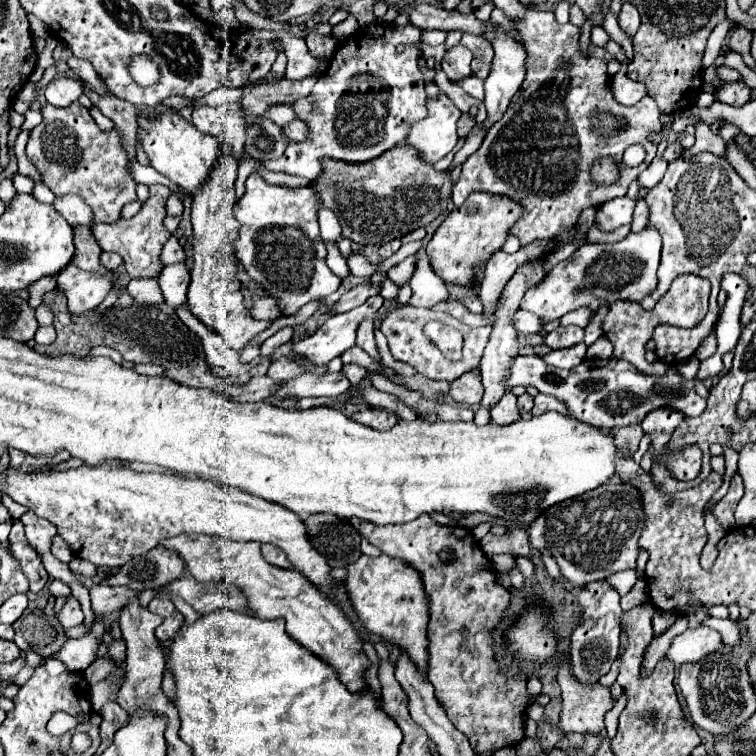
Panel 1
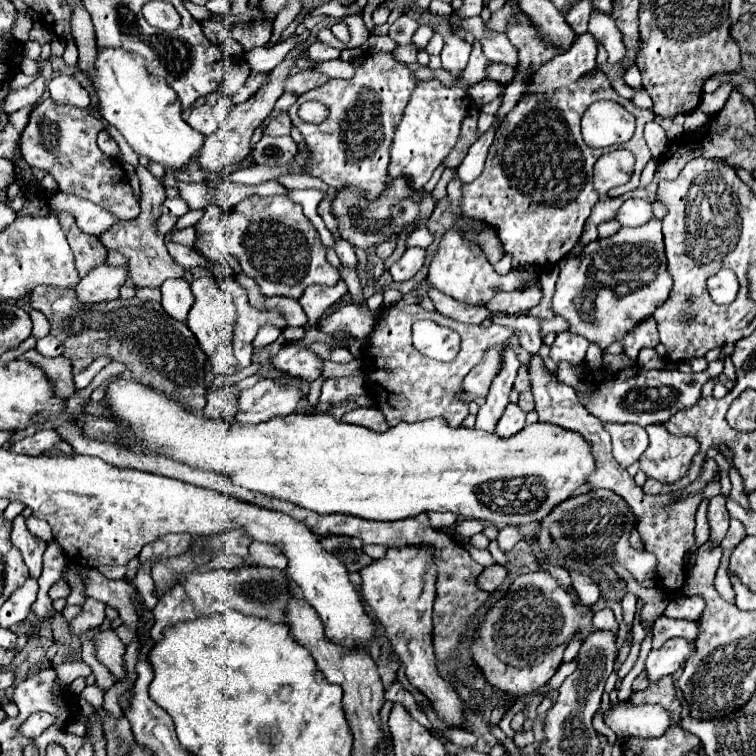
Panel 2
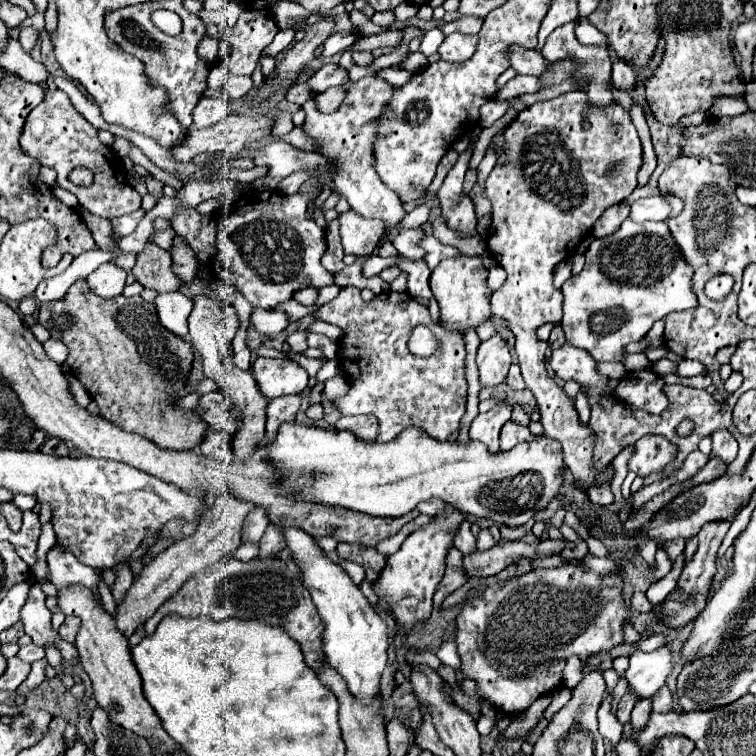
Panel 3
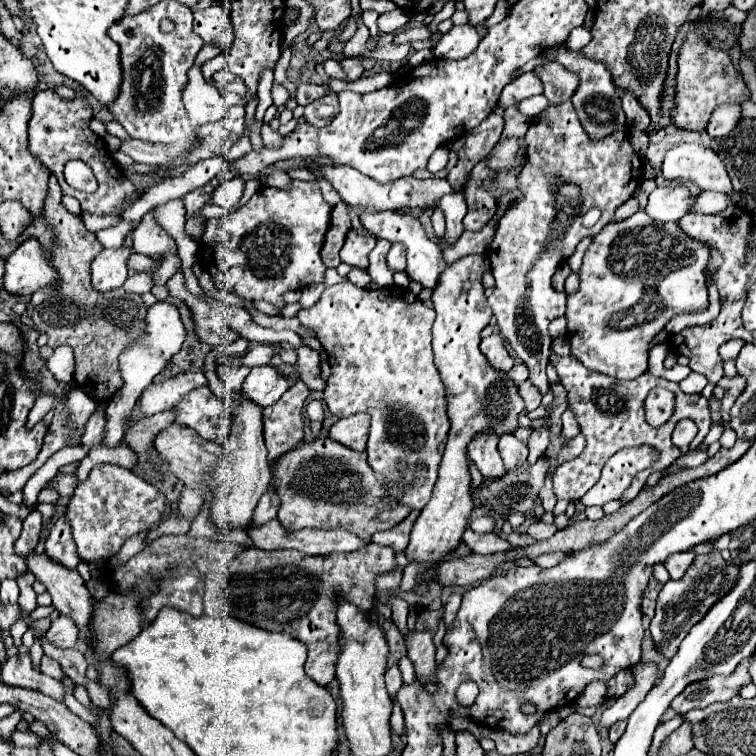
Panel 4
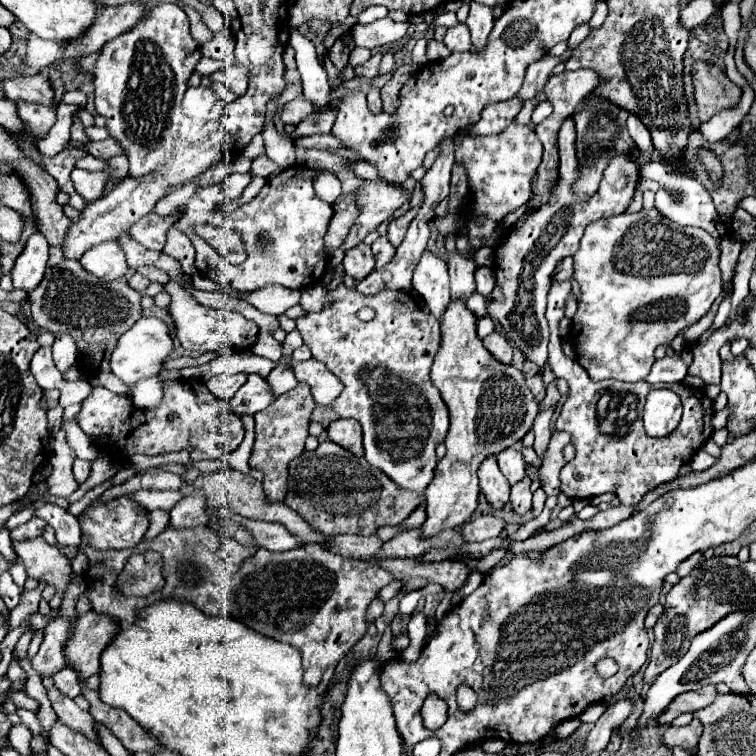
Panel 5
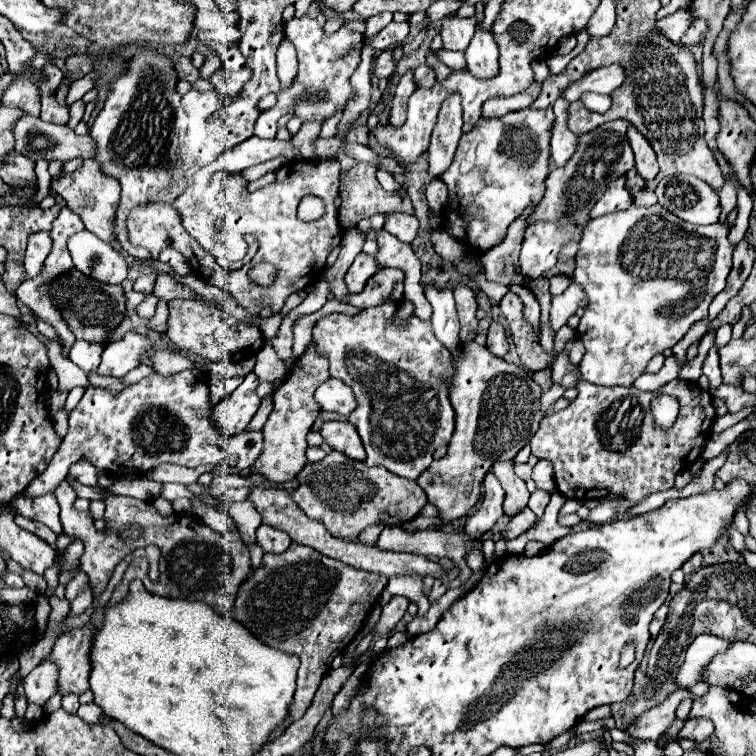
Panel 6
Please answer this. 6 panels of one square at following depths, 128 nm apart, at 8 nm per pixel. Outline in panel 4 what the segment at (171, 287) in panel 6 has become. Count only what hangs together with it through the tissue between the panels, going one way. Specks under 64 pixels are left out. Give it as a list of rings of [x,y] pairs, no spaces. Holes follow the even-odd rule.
[[[132,252],[130,258],[128,258],[128,270],[134,270],[134,272],[152,272],[156,268],[156,264],[144,256],[144,254],[136,254]]]

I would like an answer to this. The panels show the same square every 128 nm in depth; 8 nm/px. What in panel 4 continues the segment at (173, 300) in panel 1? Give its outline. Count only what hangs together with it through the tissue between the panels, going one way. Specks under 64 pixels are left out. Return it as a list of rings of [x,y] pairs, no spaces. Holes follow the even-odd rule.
[[[156,302],[152,308],[148,308],[146,324],[148,324],[148,328],[146,328],[148,334],[144,334],[140,340],[136,340],[132,344],[132,348],[128,348],[124,352],[124,356],[120,356],[120,372],[124,378],[124,386],[122,386],[122,390],[118,390],[118,394],[112,398],[112,402],[106,408],[108,424],[106,424],[106,432],[102,438],[102,444],[110,446],[110,448],[118,446],[122,432],[124,432],[124,420],[130,416],[142,390],[164,370],[166,362],[180,350],[180,346],[184,344],[184,338],[186,338],[186,330],[180,320],[180,312],[170,302]]]

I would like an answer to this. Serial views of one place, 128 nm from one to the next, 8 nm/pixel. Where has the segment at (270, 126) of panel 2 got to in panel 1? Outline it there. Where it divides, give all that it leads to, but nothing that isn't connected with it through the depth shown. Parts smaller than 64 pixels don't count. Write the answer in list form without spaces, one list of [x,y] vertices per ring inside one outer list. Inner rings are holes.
[[[294,120],[290,126],[282,128],[282,132],[284,132],[284,134],[288,136],[288,140],[292,140],[292,142],[302,142],[302,140],[308,138],[308,126],[306,126],[304,122],[300,122],[300,120]]]

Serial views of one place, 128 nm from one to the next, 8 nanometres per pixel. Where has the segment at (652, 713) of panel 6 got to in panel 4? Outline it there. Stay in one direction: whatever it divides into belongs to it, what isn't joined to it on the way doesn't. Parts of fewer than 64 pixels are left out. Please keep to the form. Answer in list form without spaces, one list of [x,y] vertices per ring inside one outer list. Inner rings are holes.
[[[752,656],[744,658],[730,676],[716,674],[712,678],[704,678],[694,684],[688,684],[684,688],[684,692],[680,692],[672,700],[670,706],[678,714],[686,714],[694,708],[704,708],[712,702],[728,702],[732,696],[736,696],[740,692],[742,686],[750,684],[750,672],[748,672],[750,662],[752,662]]]

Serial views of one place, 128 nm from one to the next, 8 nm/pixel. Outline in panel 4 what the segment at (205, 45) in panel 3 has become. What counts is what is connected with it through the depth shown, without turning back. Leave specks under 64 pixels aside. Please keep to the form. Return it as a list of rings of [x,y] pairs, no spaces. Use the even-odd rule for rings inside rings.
[[[194,64],[188,70],[188,78],[190,78],[190,84],[184,90],[184,106],[192,124],[204,126],[204,124],[222,120],[228,114],[228,104],[222,98],[222,94],[216,90],[216,86],[204,80],[198,64]]]

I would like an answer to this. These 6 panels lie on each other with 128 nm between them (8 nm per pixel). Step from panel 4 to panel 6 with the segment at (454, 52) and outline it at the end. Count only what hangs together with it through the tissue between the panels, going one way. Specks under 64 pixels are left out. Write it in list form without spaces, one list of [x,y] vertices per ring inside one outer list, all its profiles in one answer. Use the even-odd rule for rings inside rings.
[[[456,16],[446,18],[440,30],[444,48],[464,52],[472,40],[472,32],[474,32],[474,18],[456,18]]]

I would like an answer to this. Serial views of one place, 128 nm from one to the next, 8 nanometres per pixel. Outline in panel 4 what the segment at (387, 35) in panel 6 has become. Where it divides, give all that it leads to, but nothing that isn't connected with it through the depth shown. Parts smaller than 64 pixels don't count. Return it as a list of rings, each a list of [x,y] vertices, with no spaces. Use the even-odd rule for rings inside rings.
[[[364,10],[364,12],[362,12],[362,22],[368,26],[370,36],[380,34],[380,30],[378,30],[378,26],[376,26],[376,18],[378,18],[378,14],[376,14],[374,10]]]

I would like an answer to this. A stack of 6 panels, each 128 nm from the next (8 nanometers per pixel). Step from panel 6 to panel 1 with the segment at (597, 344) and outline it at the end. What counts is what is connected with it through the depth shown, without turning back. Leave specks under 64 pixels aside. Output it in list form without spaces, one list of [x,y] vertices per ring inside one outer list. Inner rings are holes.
[[[652,228],[630,232],[624,240],[612,244],[584,244],[570,258],[558,262],[538,284],[530,286],[522,298],[522,310],[534,312],[544,324],[562,318],[580,306],[592,306],[594,312],[602,302],[634,300],[640,302],[656,288],[656,268],[660,262],[660,234]]]

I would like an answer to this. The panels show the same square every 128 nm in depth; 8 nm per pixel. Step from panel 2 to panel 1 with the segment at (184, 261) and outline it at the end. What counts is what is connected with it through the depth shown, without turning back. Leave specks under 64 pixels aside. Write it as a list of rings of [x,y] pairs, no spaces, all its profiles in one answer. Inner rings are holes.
[[[172,236],[172,238],[164,244],[160,260],[162,260],[162,266],[170,266],[170,264],[174,264],[174,262],[184,262],[184,248],[178,244],[176,236]]]

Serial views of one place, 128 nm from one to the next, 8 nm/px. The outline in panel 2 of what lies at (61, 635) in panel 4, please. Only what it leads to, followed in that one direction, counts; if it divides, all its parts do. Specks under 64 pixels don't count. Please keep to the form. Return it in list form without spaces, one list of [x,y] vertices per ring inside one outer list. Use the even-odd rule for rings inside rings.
[[[86,598],[86,602],[82,604],[82,612],[70,622],[70,632],[74,636],[80,636],[88,628],[100,626],[104,622],[104,610],[106,610],[104,602],[96,598]]]

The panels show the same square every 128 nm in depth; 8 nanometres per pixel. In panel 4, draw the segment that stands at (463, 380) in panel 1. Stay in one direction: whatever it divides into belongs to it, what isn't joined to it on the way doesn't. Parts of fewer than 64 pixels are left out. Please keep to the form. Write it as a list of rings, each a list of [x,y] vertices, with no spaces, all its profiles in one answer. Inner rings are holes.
[[[492,334],[488,338],[482,338],[480,342],[480,350],[482,354],[486,356],[488,364],[494,368],[494,370],[500,370],[500,372],[510,372],[510,368],[514,366],[514,360],[510,358],[506,346],[504,346],[504,340],[500,334]]]

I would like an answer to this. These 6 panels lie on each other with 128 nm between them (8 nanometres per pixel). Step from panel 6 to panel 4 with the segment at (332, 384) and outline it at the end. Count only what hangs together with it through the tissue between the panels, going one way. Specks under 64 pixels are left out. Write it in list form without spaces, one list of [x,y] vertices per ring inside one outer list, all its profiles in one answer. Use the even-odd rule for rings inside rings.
[[[302,344],[302,346],[296,348],[296,354],[298,354],[298,362],[294,366],[300,370],[300,376],[306,382],[306,386],[310,390],[322,390],[326,386],[326,382],[320,376],[320,368],[318,368],[320,366],[320,358],[318,358],[318,352],[312,350],[310,346]]]

